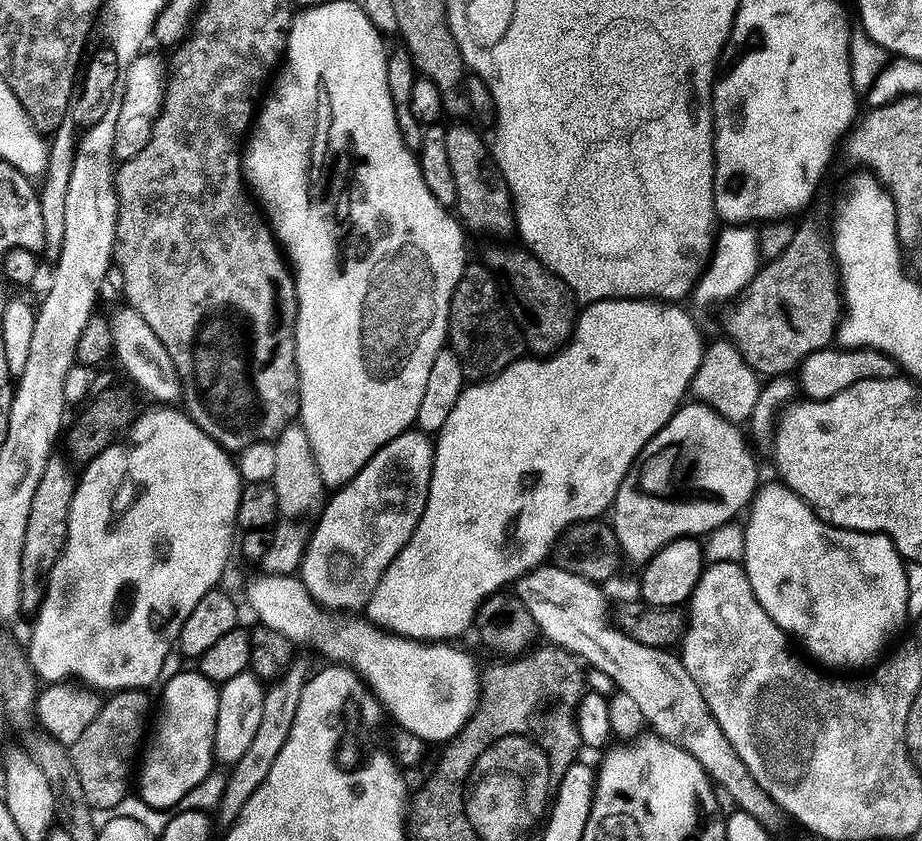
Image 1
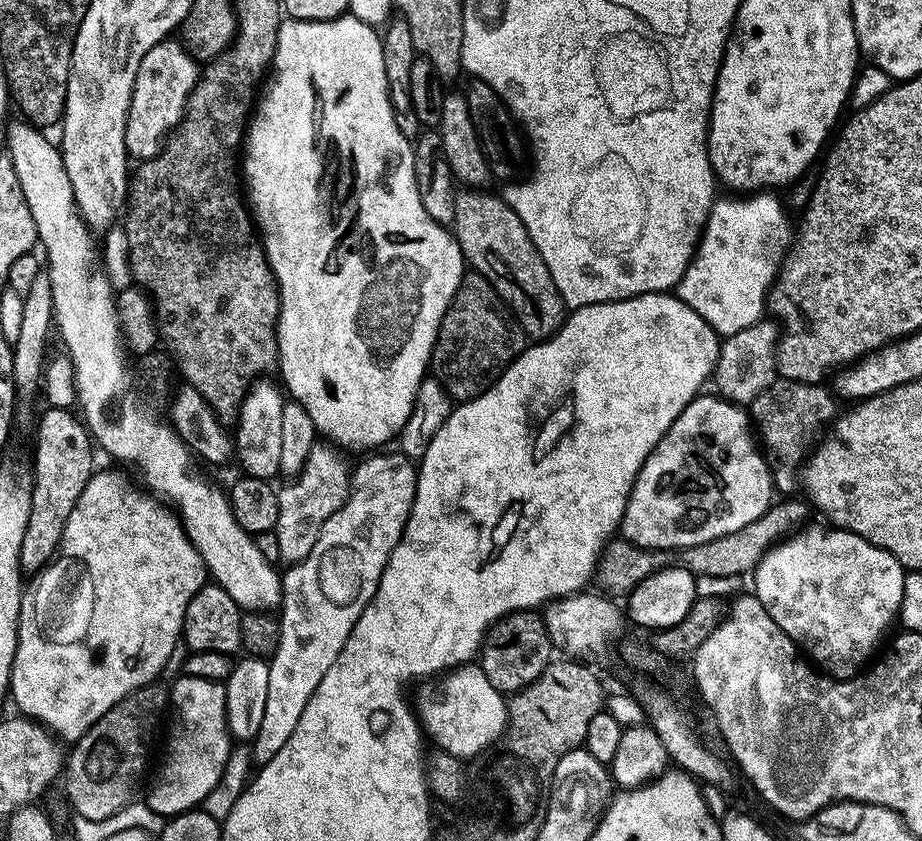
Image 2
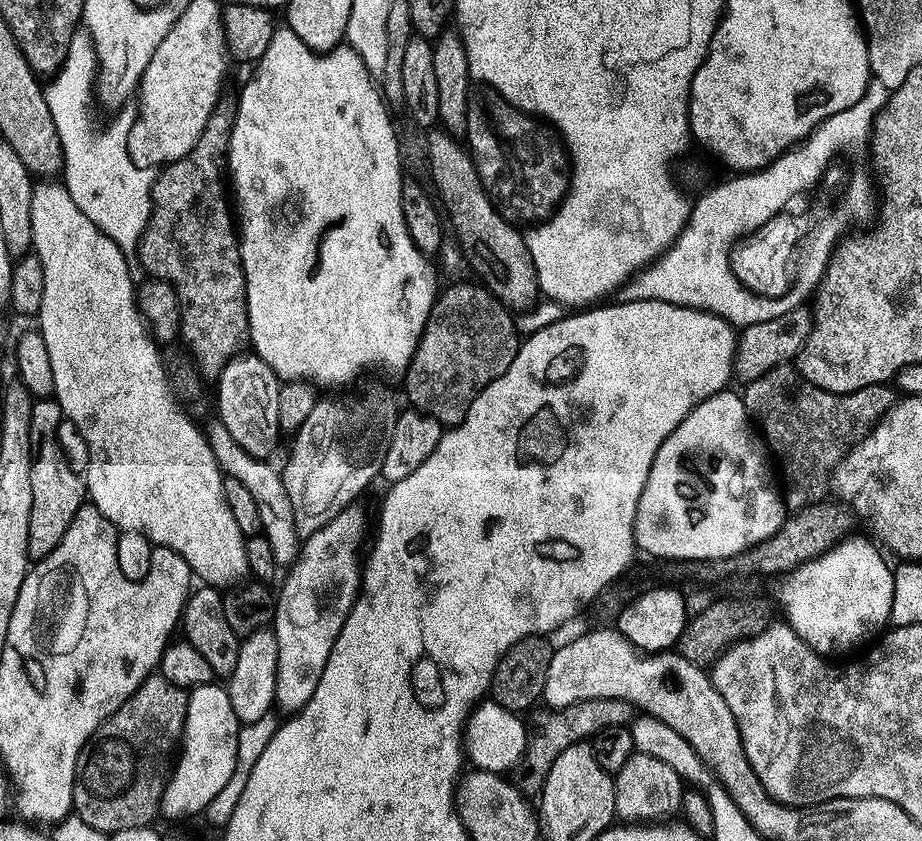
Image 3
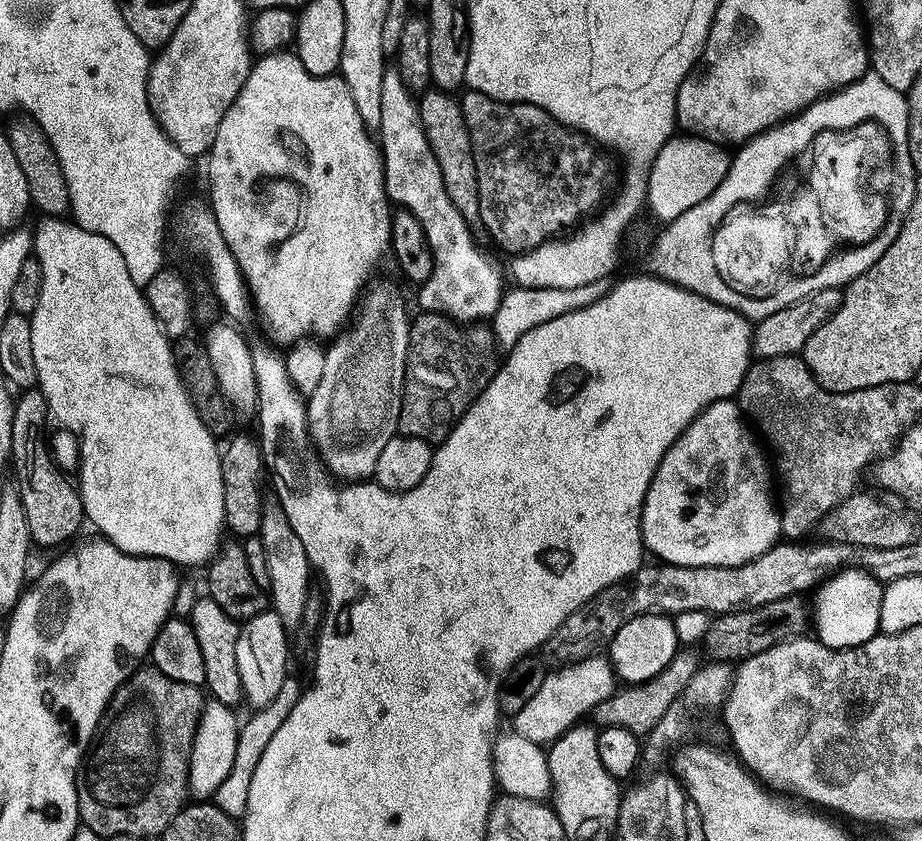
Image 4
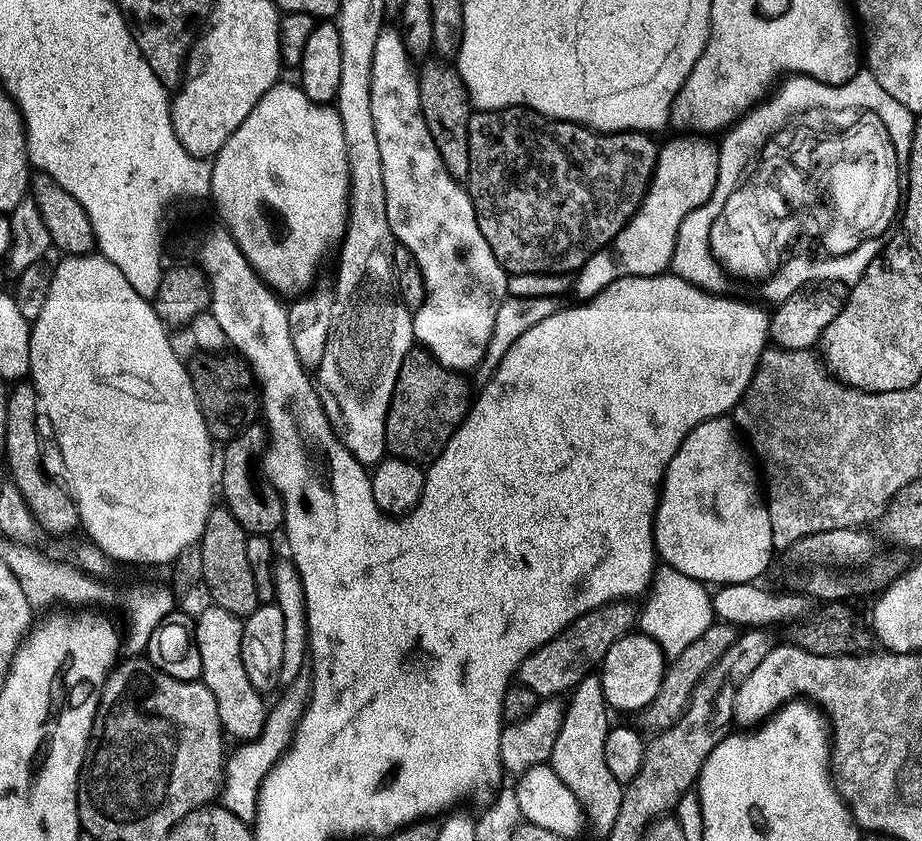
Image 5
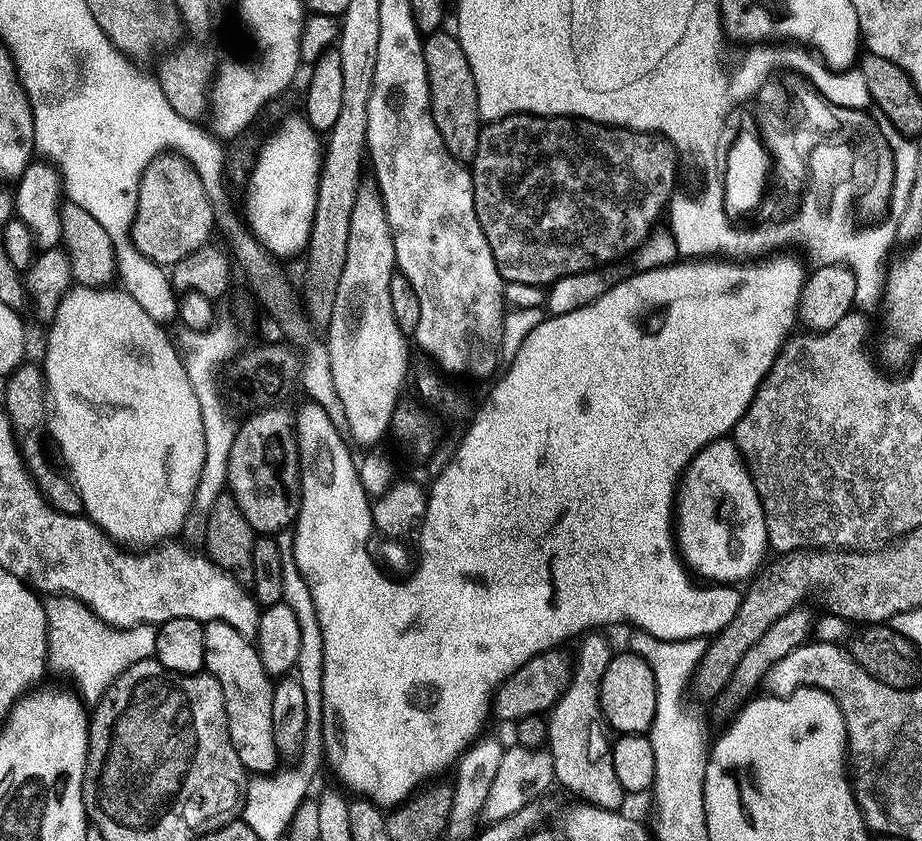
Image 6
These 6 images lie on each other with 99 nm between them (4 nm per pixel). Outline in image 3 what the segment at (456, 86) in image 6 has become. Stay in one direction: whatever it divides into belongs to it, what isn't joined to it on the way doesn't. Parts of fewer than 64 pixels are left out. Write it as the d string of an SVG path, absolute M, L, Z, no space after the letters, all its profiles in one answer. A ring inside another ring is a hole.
M443 130L429 131L427 136L428 164L432 167L432 180L436 183L434 190L450 221L451 231L452 228L456 231L454 240L463 253L467 267L472 267L481 276L479 279L483 287L493 292L505 308L531 308L537 303L541 290L536 267L524 241L525 233L492 205L492 199L488 197L488 191L480 181L476 163L472 161L471 152L457 137Z

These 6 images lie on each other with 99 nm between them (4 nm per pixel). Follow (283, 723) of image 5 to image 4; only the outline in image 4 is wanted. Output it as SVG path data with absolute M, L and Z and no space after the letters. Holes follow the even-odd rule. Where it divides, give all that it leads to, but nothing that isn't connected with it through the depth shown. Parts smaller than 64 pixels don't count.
M289 676L283 680L277 697L274 698L273 702L270 702L269 706L255 709L250 714L252 716L241 723L234 764L231 766L230 774L226 776L226 781L222 782L222 785L212 797L215 804L232 819L238 820L244 816L246 802L249 801L250 781L253 778L254 770L257 768L257 764L262 758L262 753L266 750L266 746L269 745L275 731L282 726L290 711L300 700L301 691L302 684L299 684L294 676Z

